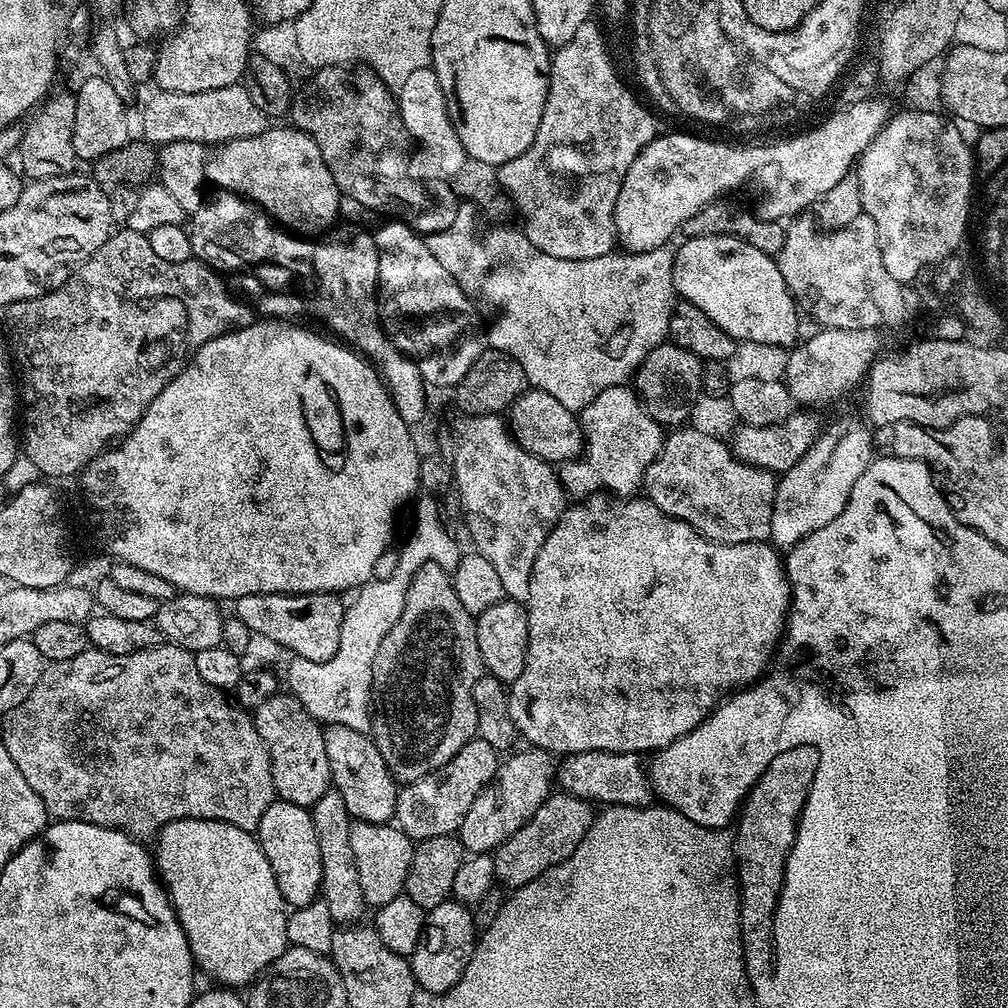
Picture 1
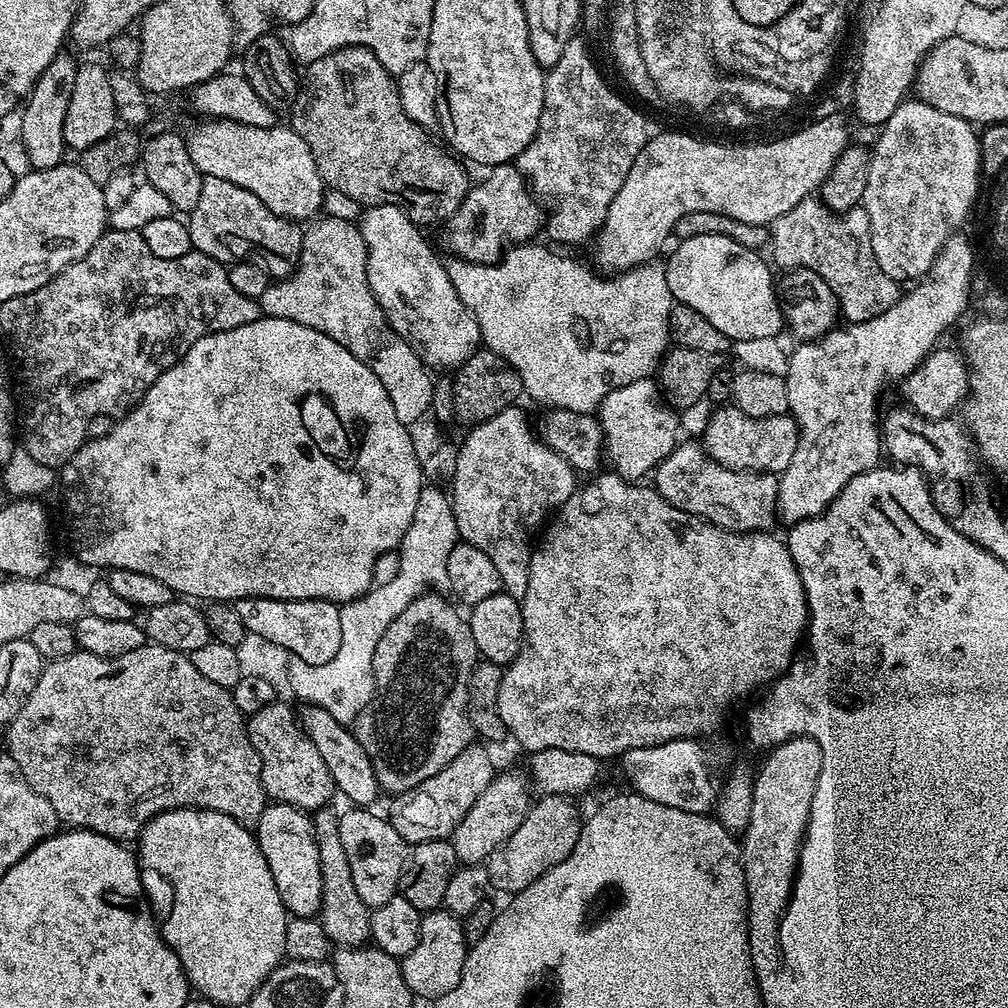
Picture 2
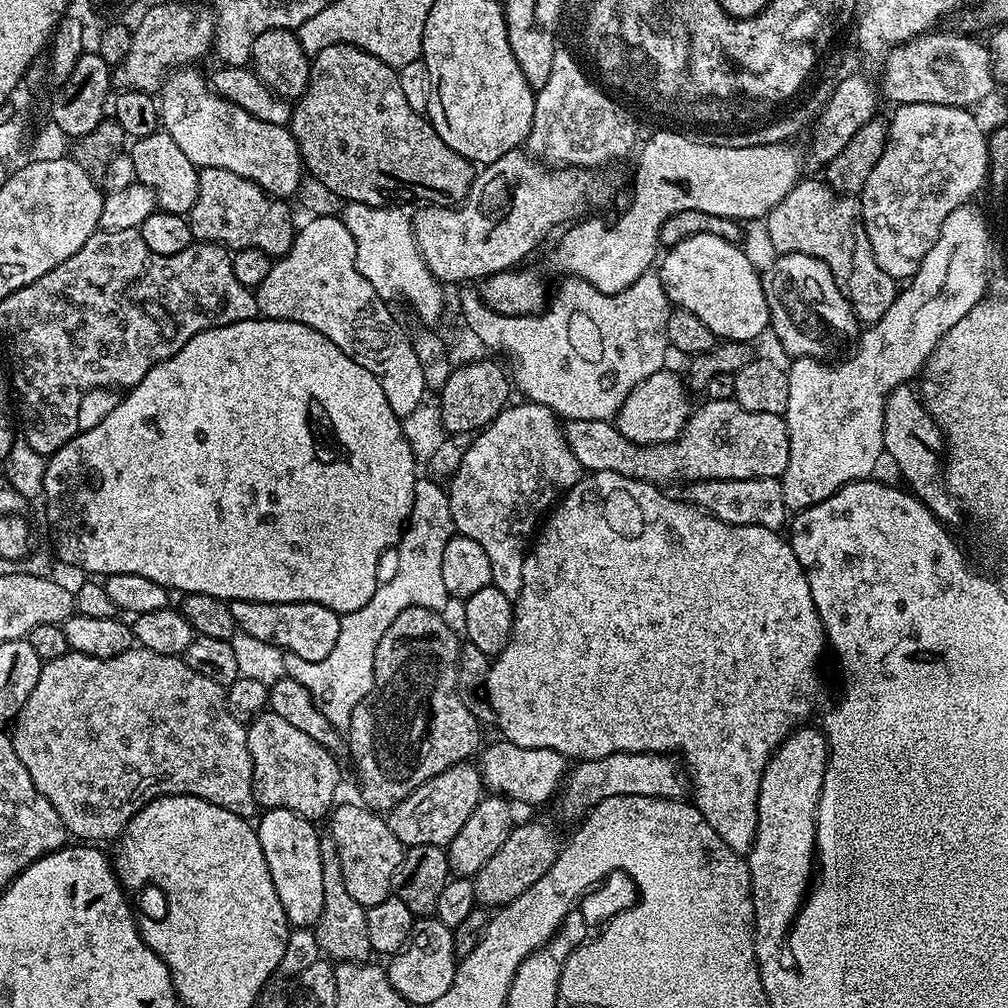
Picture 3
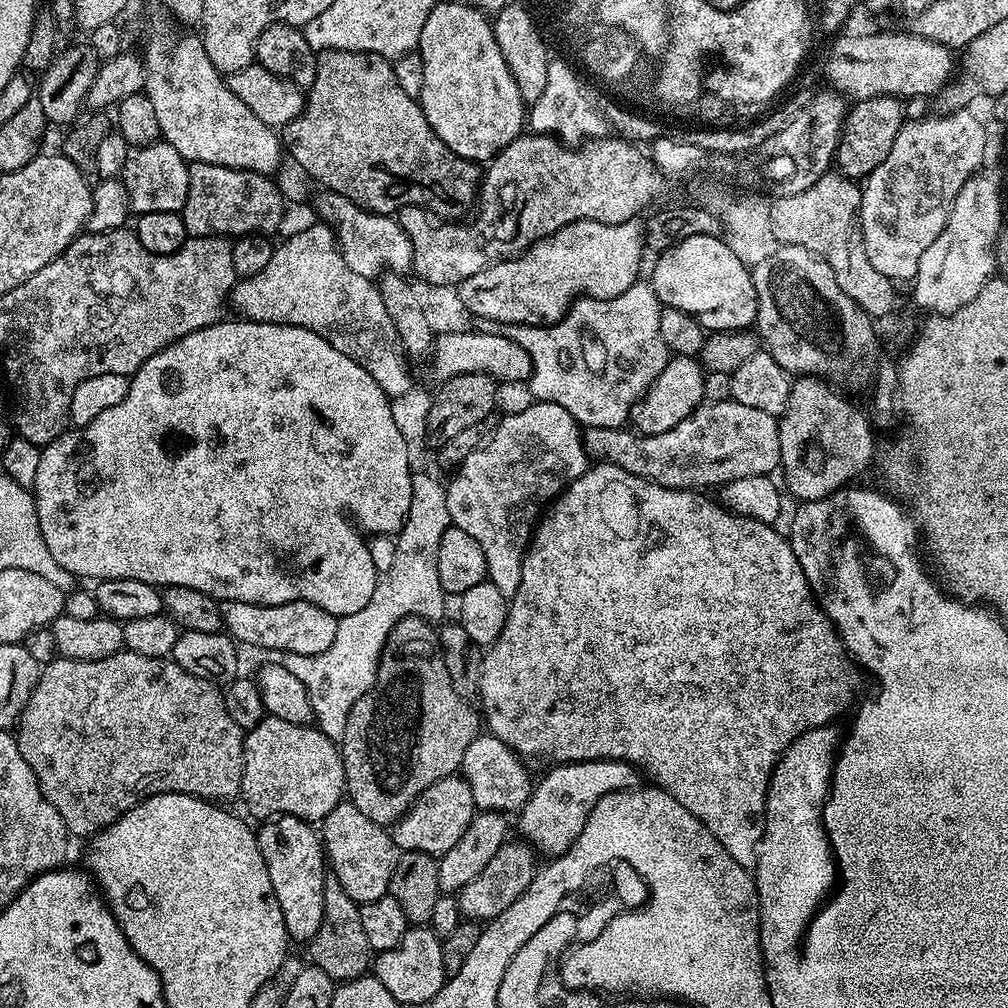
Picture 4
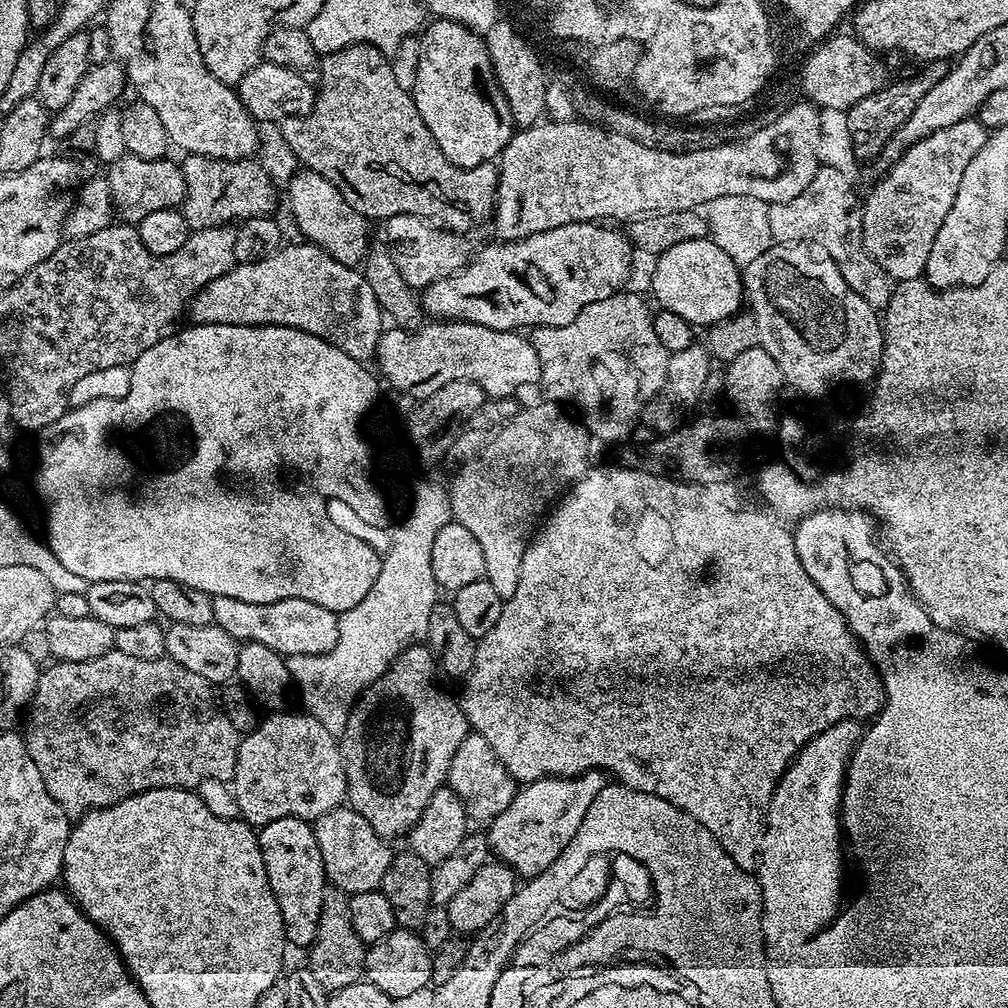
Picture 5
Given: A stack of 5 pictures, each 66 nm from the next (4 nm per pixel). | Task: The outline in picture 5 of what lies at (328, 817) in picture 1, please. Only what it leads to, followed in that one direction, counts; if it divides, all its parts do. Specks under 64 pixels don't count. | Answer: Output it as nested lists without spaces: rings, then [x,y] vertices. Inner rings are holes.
[[[325,887],[322,894],[322,914],[318,918],[318,934],[311,948],[307,949],[306,966],[314,974],[318,986],[331,994],[351,984],[361,983],[364,976],[364,954],[366,946],[358,934],[354,934],[354,925],[350,922],[348,893],[341,888]]]

